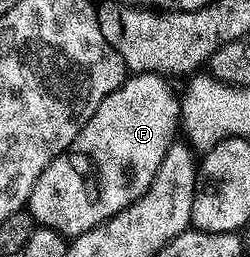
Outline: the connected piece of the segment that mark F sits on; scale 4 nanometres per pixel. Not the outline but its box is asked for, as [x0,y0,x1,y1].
[26,73,181,239]

